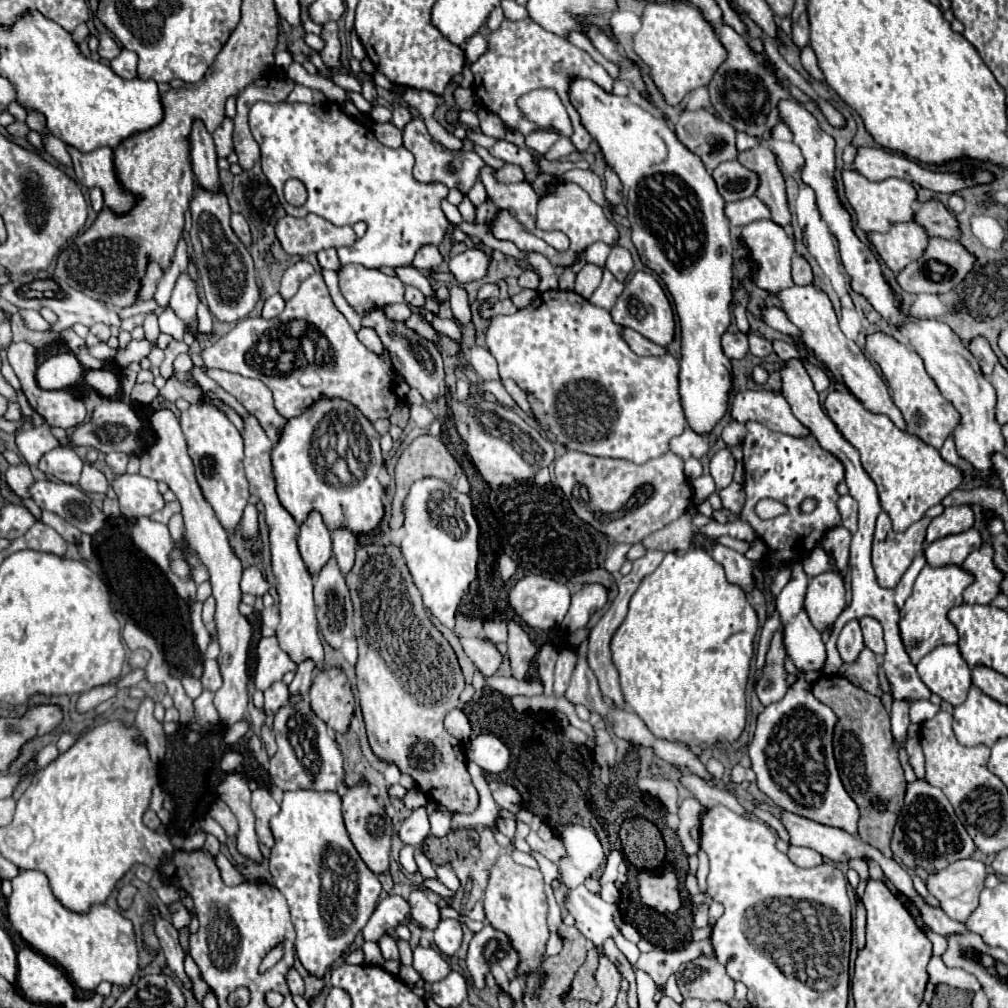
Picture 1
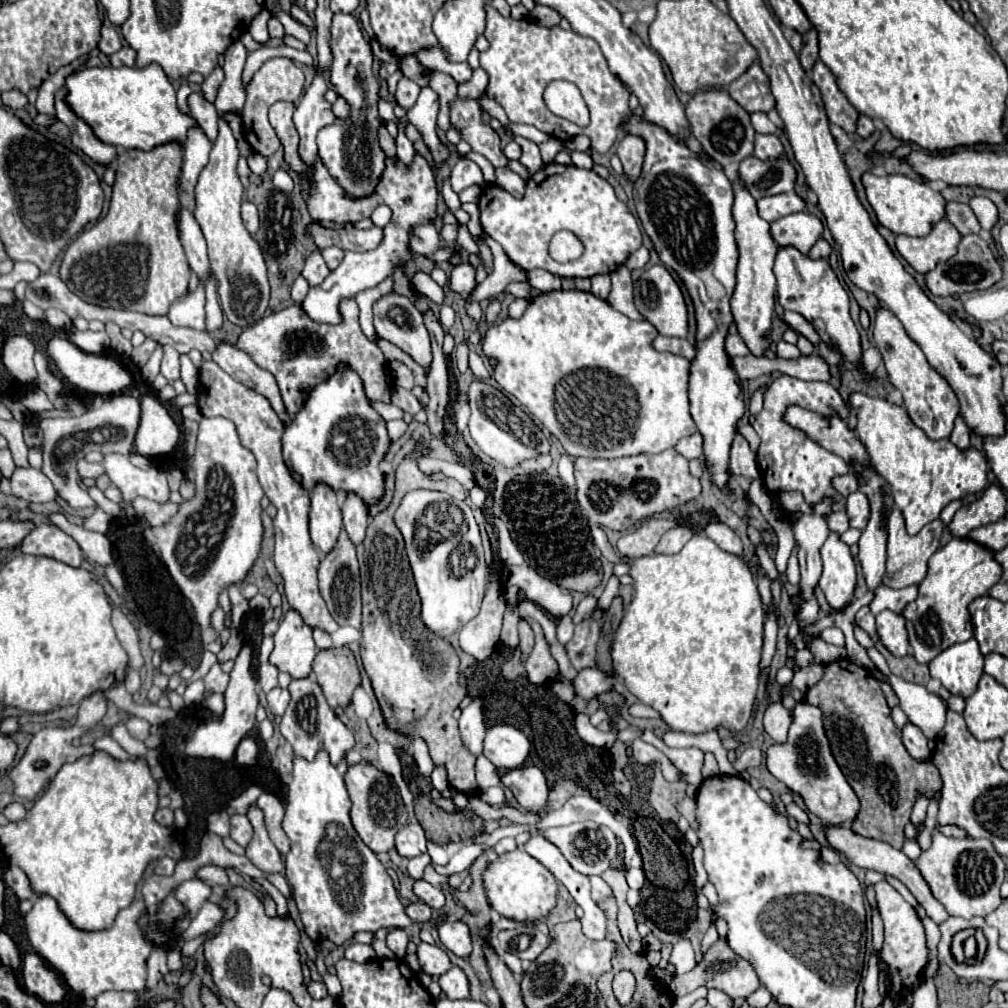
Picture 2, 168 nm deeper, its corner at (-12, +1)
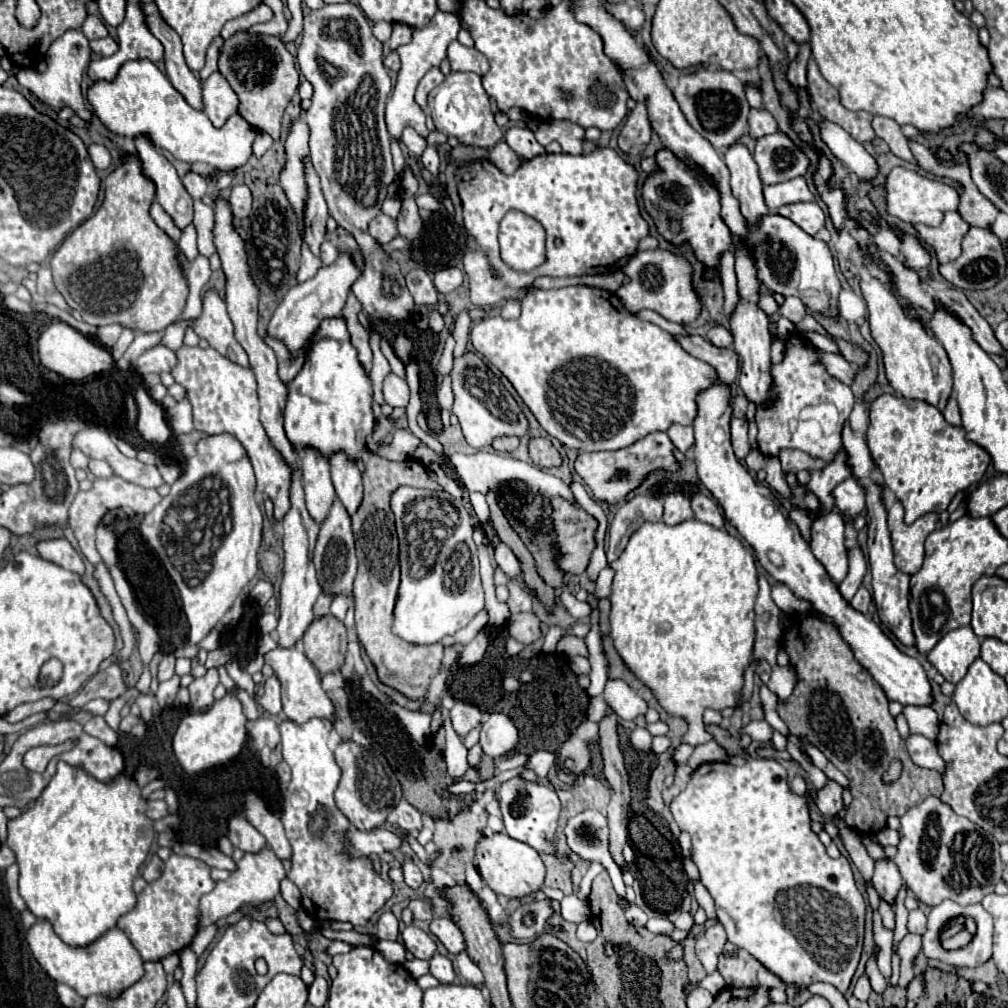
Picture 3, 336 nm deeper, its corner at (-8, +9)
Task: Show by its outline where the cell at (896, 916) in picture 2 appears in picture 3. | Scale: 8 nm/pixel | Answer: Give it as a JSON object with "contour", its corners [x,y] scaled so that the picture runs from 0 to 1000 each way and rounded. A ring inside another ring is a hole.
{"contour":[[[875,853],[875,855],[869,855],[869,863],[867,863],[867,869],[865,869],[865,879],[869,881],[871,889],[877,895],[887,899],[889,887],[895,879],[895,869],[883,853]]]}

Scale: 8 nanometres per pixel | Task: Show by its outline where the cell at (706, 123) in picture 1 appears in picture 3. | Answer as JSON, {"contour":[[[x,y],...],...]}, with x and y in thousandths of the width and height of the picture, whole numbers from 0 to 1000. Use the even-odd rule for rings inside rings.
{"contour":[[[692,67],[687,73],[675,75],[673,85],[669,87],[669,97],[675,103],[683,123],[698,135],[710,149],[718,151],[724,143],[730,143],[742,127],[742,99],[738,95],[738,83],[724,71],[718,69],[700,69]]]}

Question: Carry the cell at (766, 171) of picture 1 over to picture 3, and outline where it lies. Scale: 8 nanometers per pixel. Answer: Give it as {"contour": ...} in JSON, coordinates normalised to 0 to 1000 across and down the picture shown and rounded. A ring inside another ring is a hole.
{"contour":[[[744,109],[742,125],[744,125],[744,135],[748,139],[754,139],[756,135],[768,133],[772,129],[770,119],[766,117],[766,113],[762,109]]]}

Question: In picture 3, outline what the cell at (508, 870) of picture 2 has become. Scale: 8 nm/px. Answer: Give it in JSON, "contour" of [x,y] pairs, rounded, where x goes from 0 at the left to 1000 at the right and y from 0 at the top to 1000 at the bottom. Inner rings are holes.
{"contour":[[[502,825],[490,827],[486,831],[480,829],[472,837],[472,861],[478,867],[480,875],[490,883],[490,887],[496,887],[502,891],[528,889],[538,881],[540,869],[542,869],[542,861],[536,847],[524,837],[506,831]]]}

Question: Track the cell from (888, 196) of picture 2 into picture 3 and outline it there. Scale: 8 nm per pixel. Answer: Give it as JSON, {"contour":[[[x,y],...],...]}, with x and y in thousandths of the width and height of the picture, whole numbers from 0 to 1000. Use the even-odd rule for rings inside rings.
{"contour":[[[885,167],[885,171],[879,177],[879,208],[883,214],[889,214],[903,222],[919,222],[919,224],[931,224],[937,216],[937,210],[950,206],[950,190],[942,183],[935,179],[927,179],[925,175],[913,173],[909,169],[899,167]]]}

